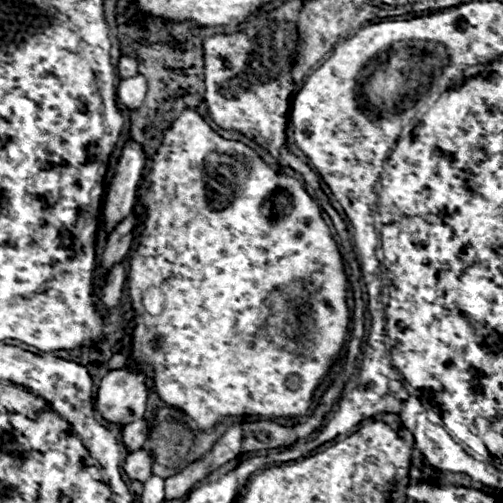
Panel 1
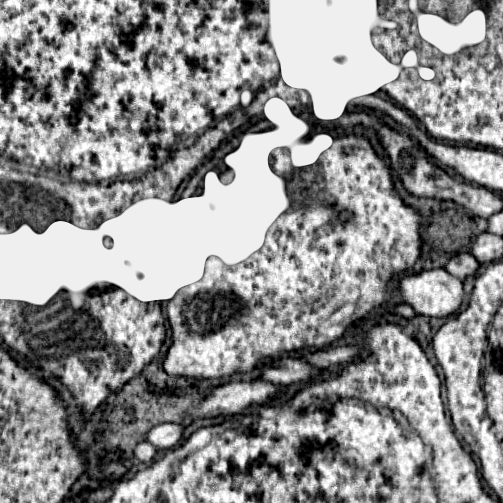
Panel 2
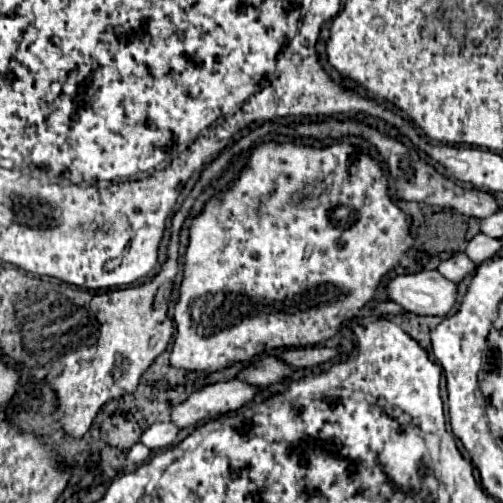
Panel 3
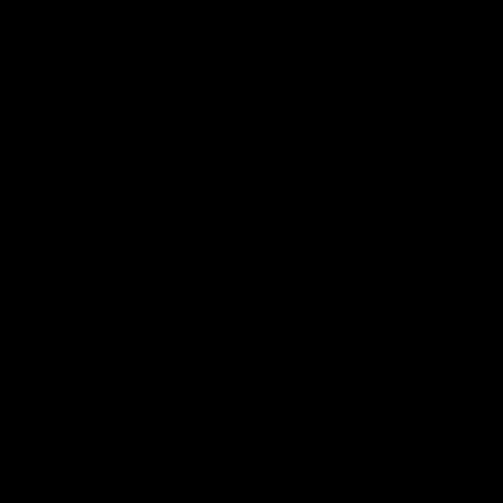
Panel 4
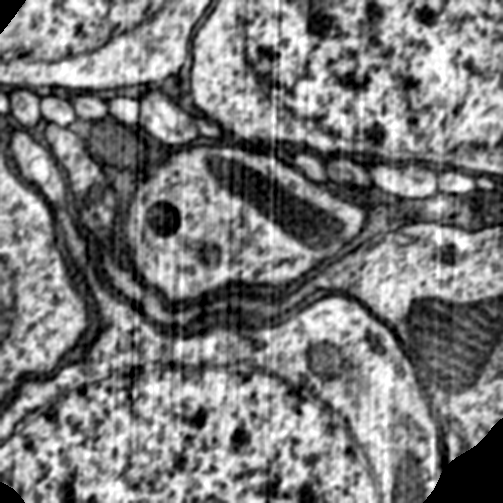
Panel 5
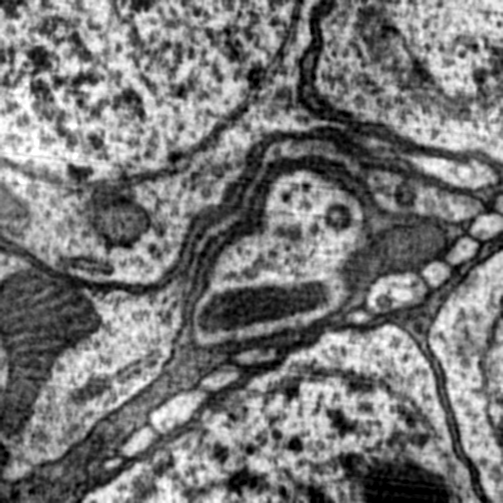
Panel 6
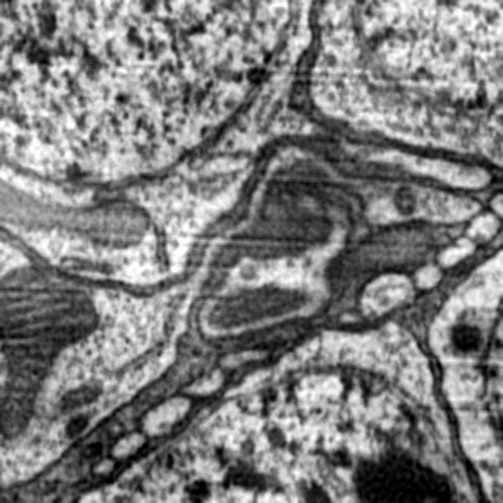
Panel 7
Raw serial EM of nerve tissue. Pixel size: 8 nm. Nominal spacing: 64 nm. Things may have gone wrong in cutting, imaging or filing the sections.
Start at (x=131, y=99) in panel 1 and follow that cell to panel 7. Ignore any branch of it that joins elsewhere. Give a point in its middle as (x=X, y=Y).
(x=128, y=447)

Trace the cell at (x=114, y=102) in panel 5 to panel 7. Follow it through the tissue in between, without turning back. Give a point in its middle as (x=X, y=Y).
(x=427, y=277)

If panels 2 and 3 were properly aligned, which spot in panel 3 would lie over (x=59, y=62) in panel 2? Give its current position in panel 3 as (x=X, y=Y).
(x=59, y=62)

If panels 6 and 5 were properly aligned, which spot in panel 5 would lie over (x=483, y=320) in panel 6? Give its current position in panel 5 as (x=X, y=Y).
(x=126, y=45)

